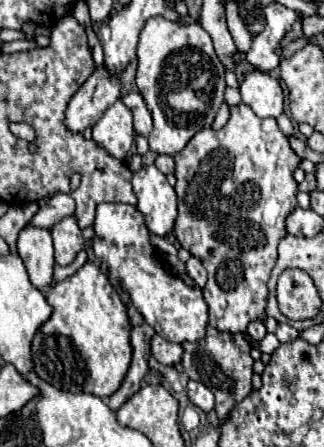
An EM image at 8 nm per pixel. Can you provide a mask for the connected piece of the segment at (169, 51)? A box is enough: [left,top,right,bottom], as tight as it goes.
[135,16,227,156]

